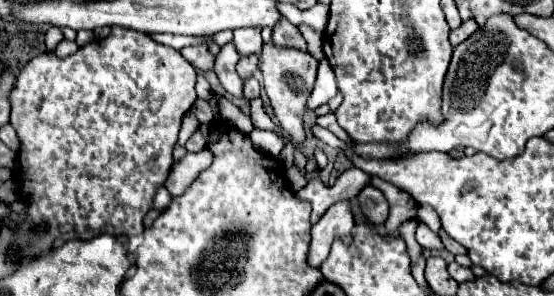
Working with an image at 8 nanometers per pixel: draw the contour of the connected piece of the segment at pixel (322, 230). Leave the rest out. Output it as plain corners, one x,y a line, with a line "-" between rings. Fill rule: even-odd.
339,201
327,209
327,213
319,219
319,223
311,229
311,249
309,249
309,265
319,267
331,249
333,239
341,237
345,241
351,241
351,229
353,229
353,211
349,201

